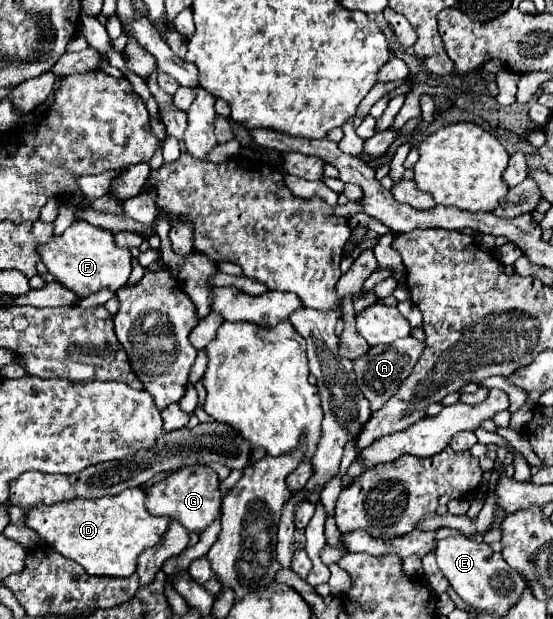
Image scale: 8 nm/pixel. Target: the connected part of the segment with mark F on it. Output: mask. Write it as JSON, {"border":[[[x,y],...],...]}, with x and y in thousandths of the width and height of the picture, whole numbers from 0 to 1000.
{"border":[[[134,359],[112,381],[98,381],[98,388],[76,394],[72,417],[83,426],[87,439],[98,443],[101,452],[130,468],[141,481],[156,481],[184,465],[210,472],[231,456],[239,439],[235,404],[213,401],[206,394],[203,375],[174,368],[159,359]]]}

